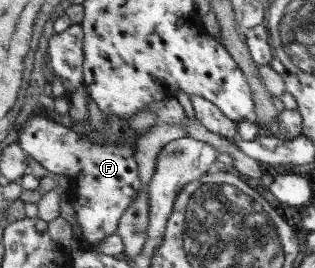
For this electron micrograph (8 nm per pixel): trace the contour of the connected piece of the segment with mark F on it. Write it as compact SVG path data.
M30 115L16 142L49 174L60 174L70 180L72 185L65 195L77 210L84 250L99 252L98 244L118 232L121 217L136 202L142 188L140 164L131 143L95 144L85 134L63 126L58 118L48 115Z

